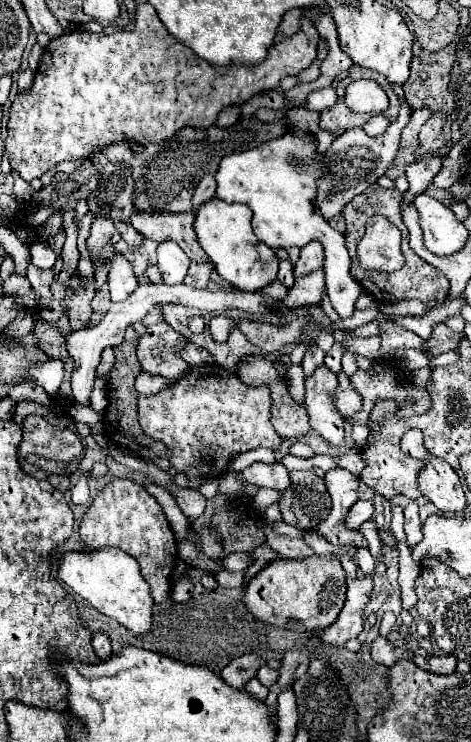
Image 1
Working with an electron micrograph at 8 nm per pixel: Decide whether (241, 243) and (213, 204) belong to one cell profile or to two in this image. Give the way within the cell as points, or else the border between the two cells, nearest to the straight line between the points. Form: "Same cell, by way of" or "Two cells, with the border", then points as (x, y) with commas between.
Same cell, by way of (222, 225)

